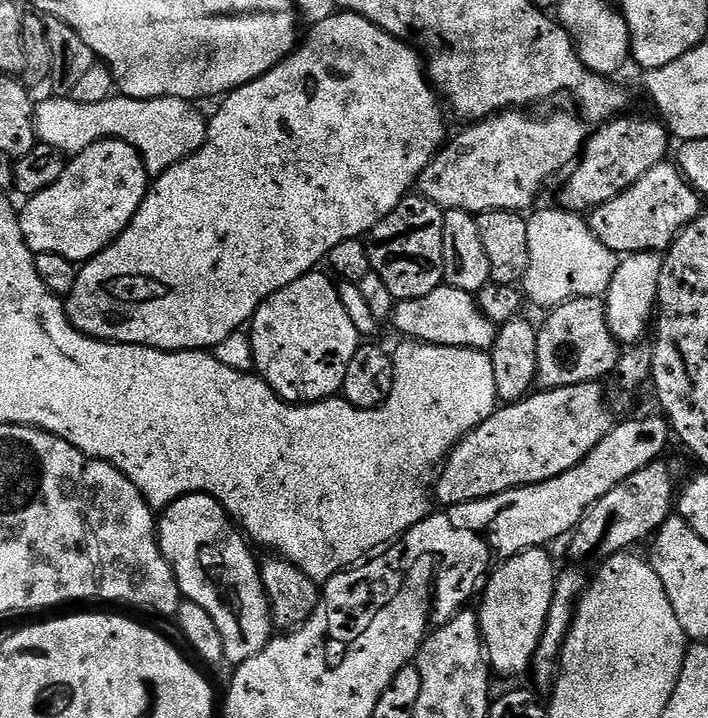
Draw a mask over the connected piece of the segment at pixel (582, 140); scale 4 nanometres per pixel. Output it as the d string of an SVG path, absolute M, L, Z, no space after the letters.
M509 110L465 127L468 129L458 133L453 140L451 137L426 166L418 181L419 195L442 209L466 210L473 214L494 210L523 213L524 208L531 209L540 191L560 171L563 173L571 169L588 143L589 125L575 111L572 112L548 112L545 116L531 116L528 110Z

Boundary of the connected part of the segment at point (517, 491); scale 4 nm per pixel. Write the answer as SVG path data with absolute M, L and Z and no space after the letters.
M655 415L646 420L617 423L582 462L546 482L512 488L486 499L453 504L448 510L458 526L488 526L488 532L492 532L494 538L492 546L498 550L504 548L505 557L517 556L531 548L544 548L548 542L574 532L587 510L614 486L663 457L661 454L668 444L668 438L671 439L672 431L667 420Z

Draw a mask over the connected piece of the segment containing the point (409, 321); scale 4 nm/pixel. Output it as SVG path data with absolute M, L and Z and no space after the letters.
M446 283L430 290L426 298L399 301L392 312L390 324L404 335L401 337L412 342L477 350L491 349L498 331L498 325L490 318L486 318L486 314L480 308L479 299L473 293L458 290Z

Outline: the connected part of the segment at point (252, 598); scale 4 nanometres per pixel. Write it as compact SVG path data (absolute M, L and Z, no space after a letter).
M204 492L178 498L159 513L156 541L160 544L166 562L172 567L181 597L190 602L198 602L198 606L202 606L202 610L214 618L214 626L218 626L218 634L222 634L225 661L235 666L254 658L254 654L262 651L274 636L271 606L260 577L258 556L251 552L253 549L249 541L226 509Z

